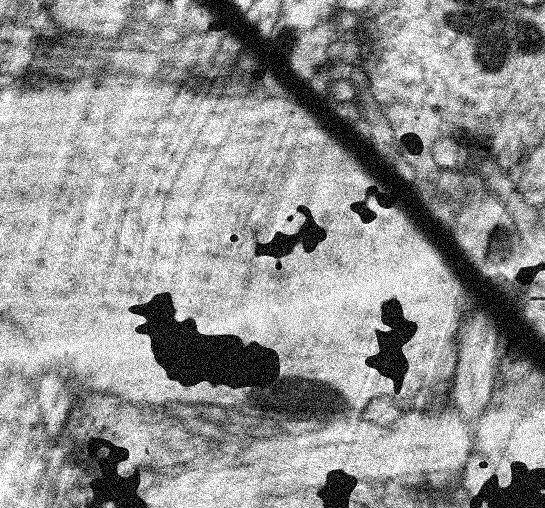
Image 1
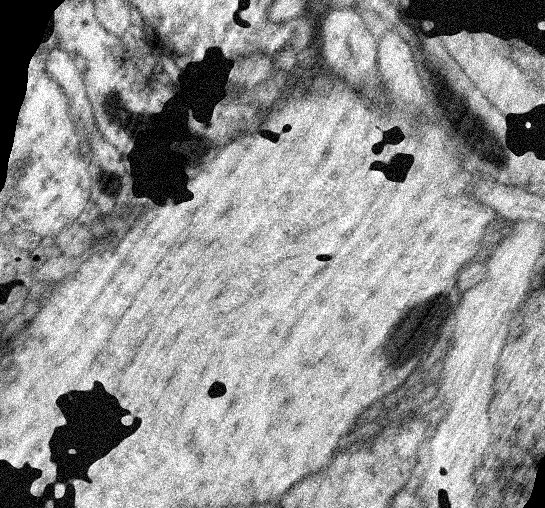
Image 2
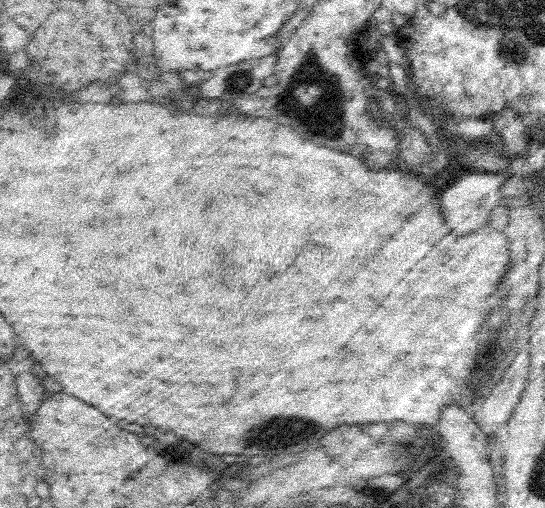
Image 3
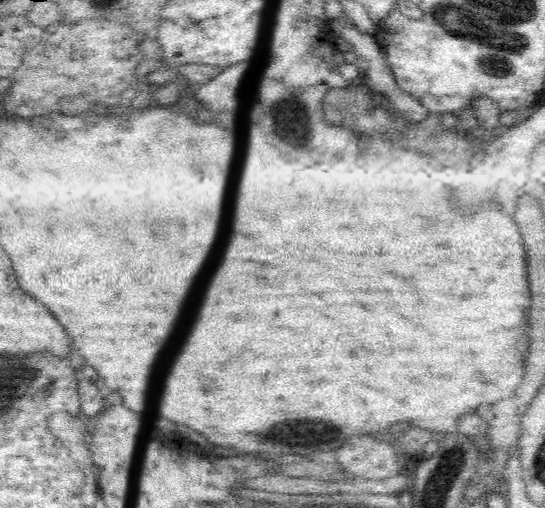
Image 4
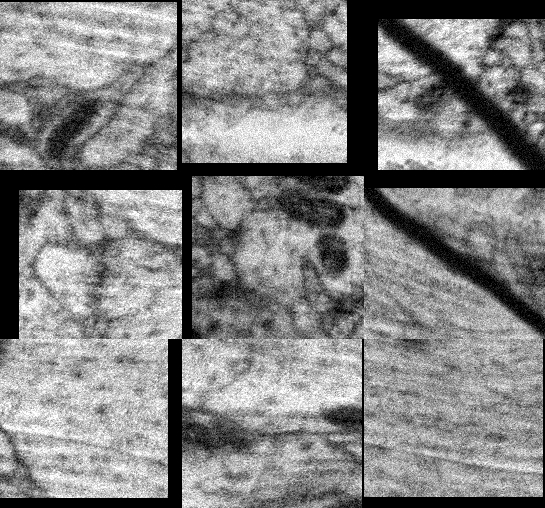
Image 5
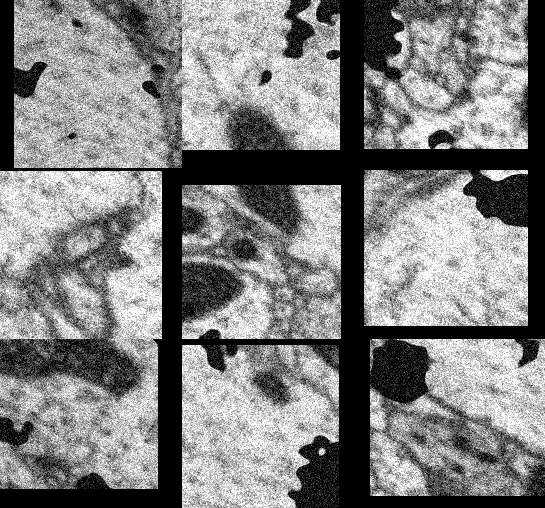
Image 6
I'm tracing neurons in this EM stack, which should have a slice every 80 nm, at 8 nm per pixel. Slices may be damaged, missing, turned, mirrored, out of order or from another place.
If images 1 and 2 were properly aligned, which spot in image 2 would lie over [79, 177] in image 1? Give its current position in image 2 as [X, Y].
[110, 374]

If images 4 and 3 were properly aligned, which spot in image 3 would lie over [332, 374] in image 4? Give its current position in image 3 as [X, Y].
[327, 381]

